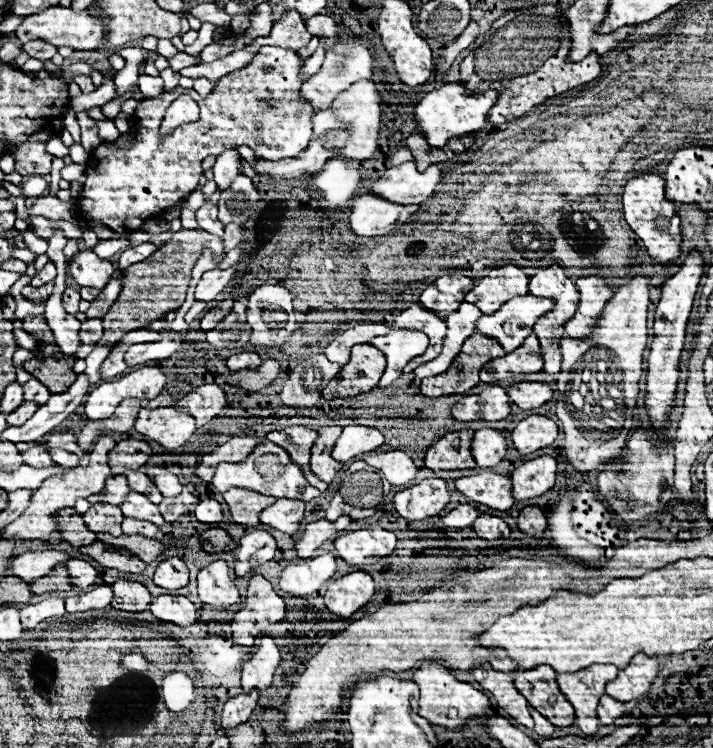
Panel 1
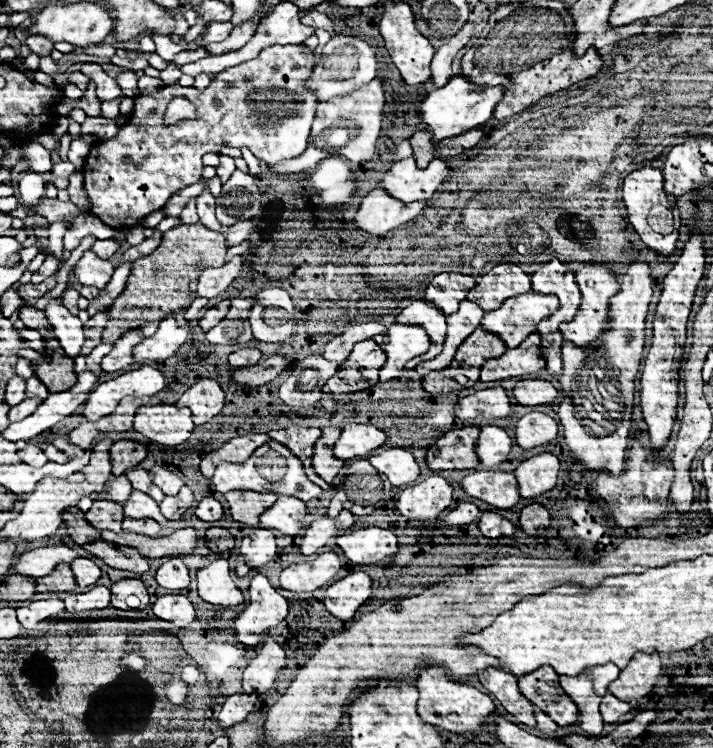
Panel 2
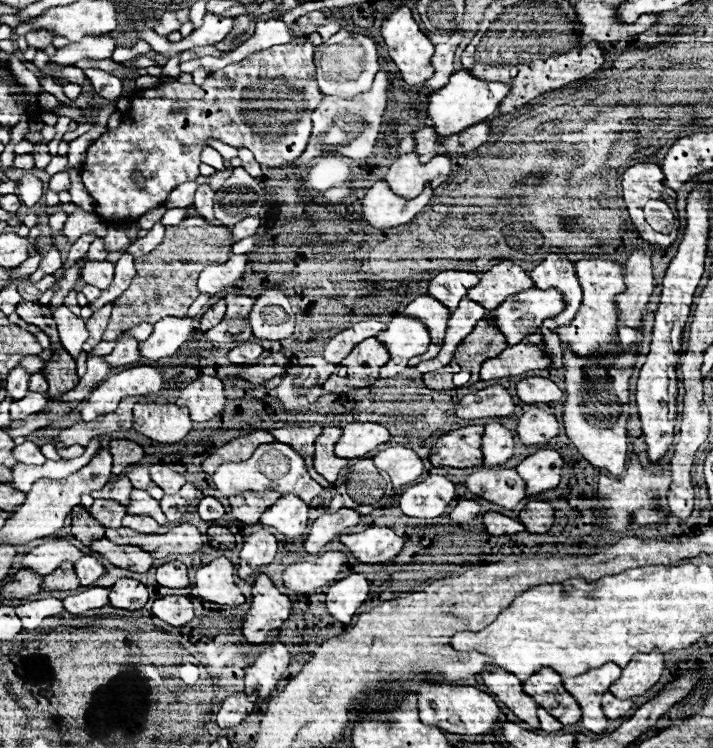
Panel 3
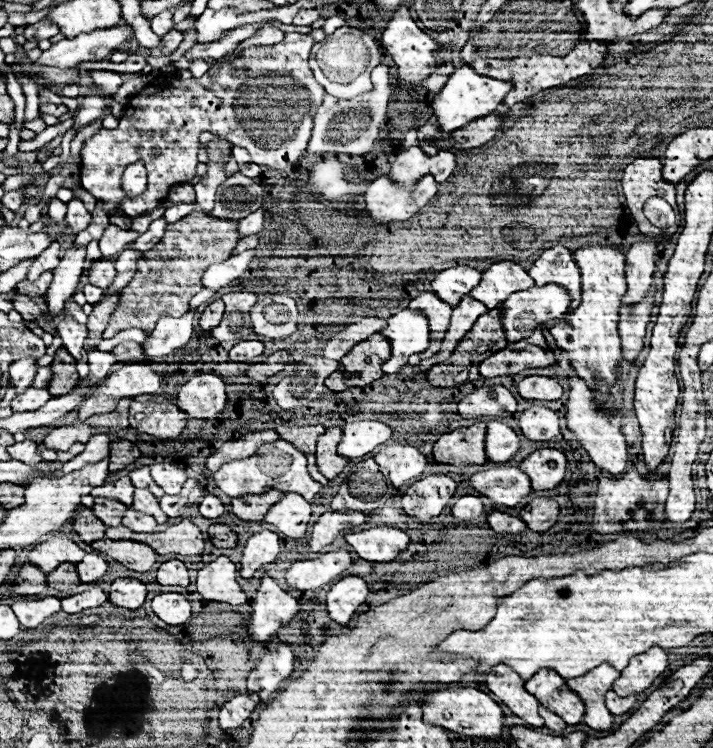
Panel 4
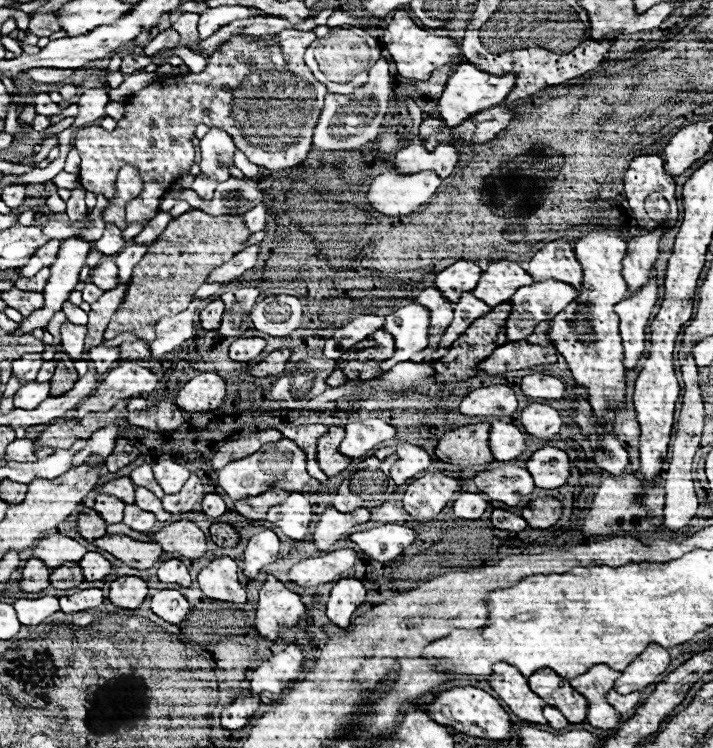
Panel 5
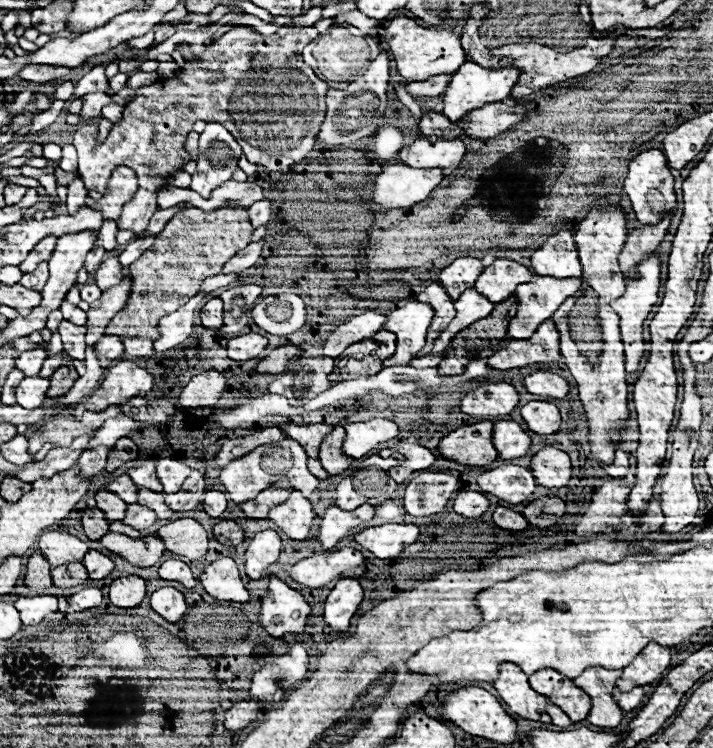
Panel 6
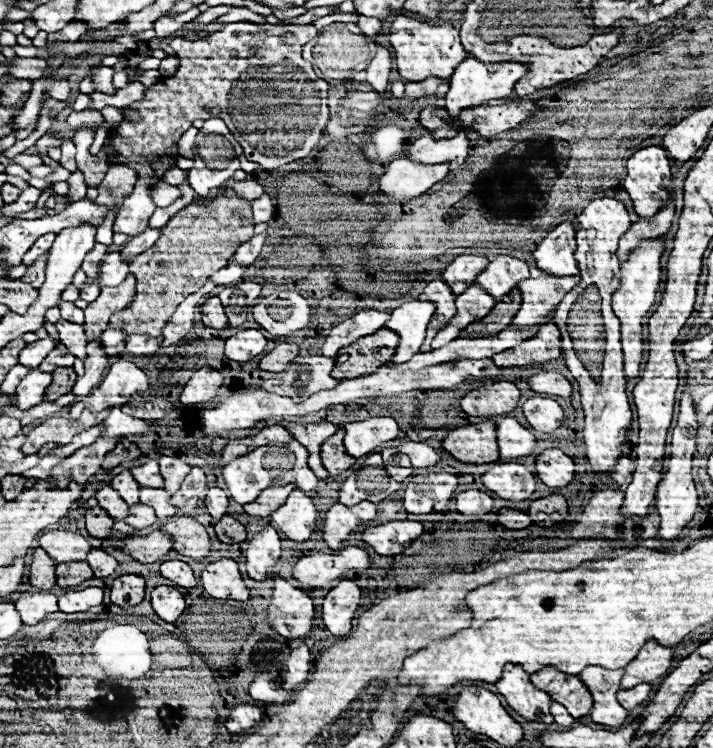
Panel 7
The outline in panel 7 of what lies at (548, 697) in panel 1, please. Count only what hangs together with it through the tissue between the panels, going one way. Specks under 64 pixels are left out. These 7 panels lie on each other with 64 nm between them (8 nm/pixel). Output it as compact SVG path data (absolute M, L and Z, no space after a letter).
M546 666L530 676L532 684L538 690L544 690L550 694L550 698L558 704L562 704L570 716L582 718L588 716L592 710L592 696L586 690L586 686L578 680L578 676L566 676L564 672Z

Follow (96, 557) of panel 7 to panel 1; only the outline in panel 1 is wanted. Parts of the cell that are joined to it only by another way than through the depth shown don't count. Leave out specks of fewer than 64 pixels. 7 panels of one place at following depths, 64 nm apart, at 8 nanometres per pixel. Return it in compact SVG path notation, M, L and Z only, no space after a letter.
M68 560L66 568L68 568L70 580L76 588L88 588L96 580L96 570L84 560Z

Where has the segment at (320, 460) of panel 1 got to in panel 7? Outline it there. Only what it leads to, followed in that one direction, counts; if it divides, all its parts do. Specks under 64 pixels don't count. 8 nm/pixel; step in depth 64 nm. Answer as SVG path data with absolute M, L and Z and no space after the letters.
M340 428L334 436L330 436L322 444L322 464L324 464L324 468L332 476L342 474L344 470L348 470L356 462L356 458L352 458L352 456L346 454L344 444L342 444L342 438L344 438L344 428Z

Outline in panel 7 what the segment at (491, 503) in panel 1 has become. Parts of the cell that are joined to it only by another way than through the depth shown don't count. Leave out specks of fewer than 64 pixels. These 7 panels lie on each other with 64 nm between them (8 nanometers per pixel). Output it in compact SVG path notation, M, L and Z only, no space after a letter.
M516 462L494 466L492 470L480 476L480 482L486 490L496 492L498 498L512 502L528 500L530 494L536 490L534 474L524 464Z

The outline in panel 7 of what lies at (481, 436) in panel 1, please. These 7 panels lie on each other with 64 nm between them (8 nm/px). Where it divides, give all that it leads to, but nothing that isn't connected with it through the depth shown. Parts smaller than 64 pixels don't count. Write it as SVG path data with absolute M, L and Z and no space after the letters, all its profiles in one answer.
M516 418L496 420L496 440L500 448L500 458L522 458L534 452L536 438L528 428L522 428Z

